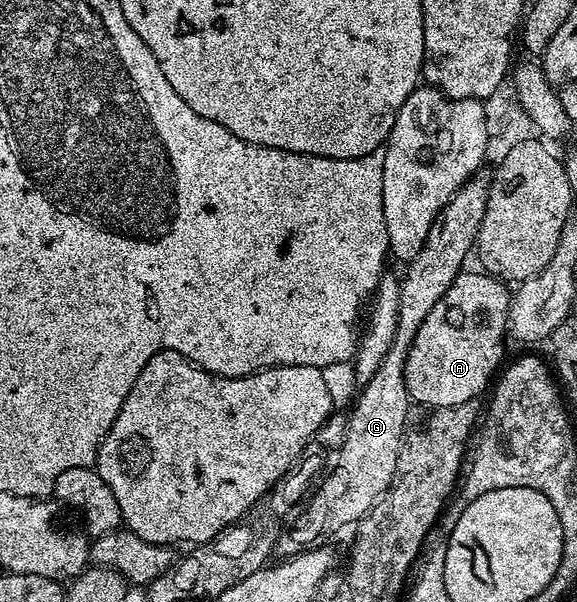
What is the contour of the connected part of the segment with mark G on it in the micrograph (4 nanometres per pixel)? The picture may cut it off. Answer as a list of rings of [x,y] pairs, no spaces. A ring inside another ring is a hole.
[[[480,170],[475,175],[468,178],[466,184],[452,196],[451,201],[439,212],[439,218],[433,222],[429,234],[425,238],[425,246],[421,248],[421,254],[413,258],[406,265],[407,273],[401,276],[400,284],[400,305],[397,313],[396,337],[393,338],[392,348],[385,355],[377,372],[361,388],[359,398],[355,402],[355,409],[346,417],[347,433],[344,436],[343,445],[337,449],[339,461],[335,464],[335,469],[327,477],[318,481],[317,487],[306,497],[302,505],[303,513],[296,518],[292,524],[288,523],[283,531],[279,533],[279,543],[277,552],[280,557],[290,558],[299,556],[303,552],[310,552],[313,548],[322,548],[328,543],[330,536],[338,534],[342,528],[358,525],[364,516],[379,507],[387,491],[391,488],[393,474],[397,470],[397,458],[403,445],[403,431],[407,425],[407,418],[413,408],[413,401],[407,393],[407,383],[405,382],[405,368],[407,355],[413,346],[413,338],[417,338],[417,330],[421,330],[421,322],[429,318],[429,310],[441,302],[445,290],[459,273],[464,271],[467,255],[472,255],[476,247],[481,222],[485,218],[487,209],[487,199],[491,193],[491,182],[493,176],[490,171]]]

